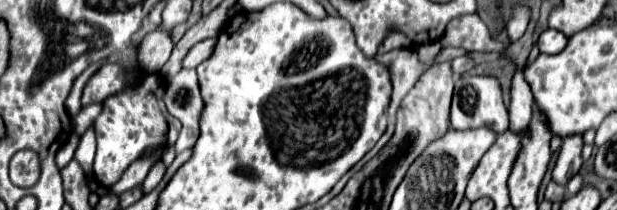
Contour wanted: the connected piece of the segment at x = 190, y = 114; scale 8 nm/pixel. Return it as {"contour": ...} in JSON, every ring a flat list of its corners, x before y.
{"contour":[[177,73,173,81,165,83,163,95,167,111,181,121,181,131,177,137,177,153,183,149,191,149,199,129,199,113,203,107,203,99,197,85,197,73]]}

